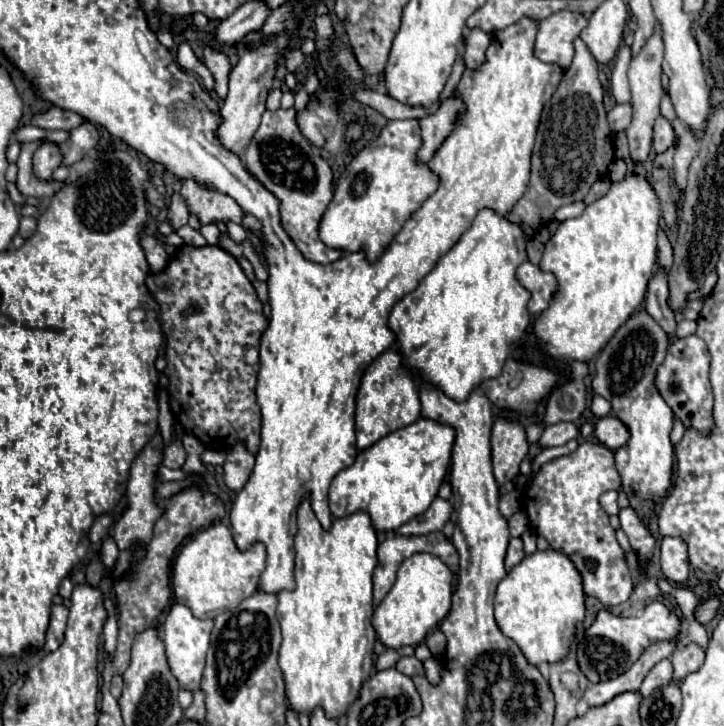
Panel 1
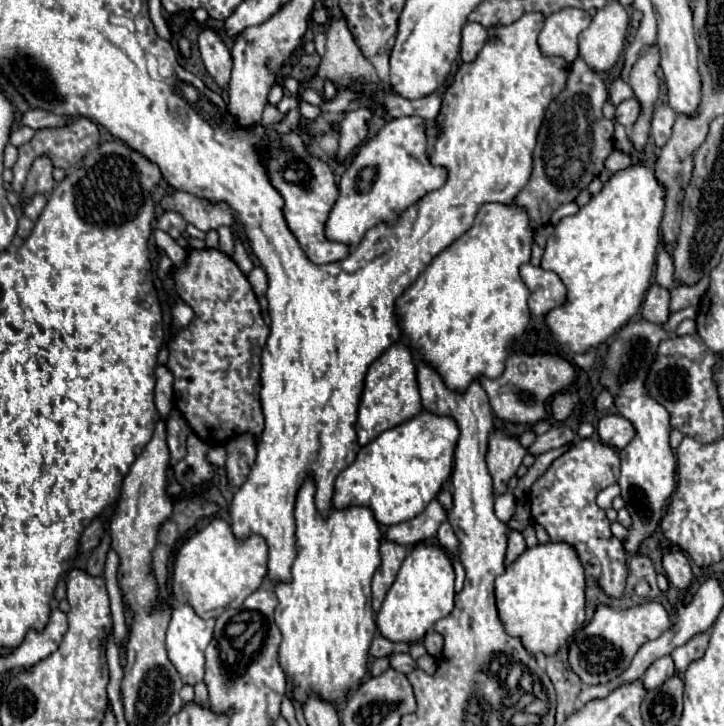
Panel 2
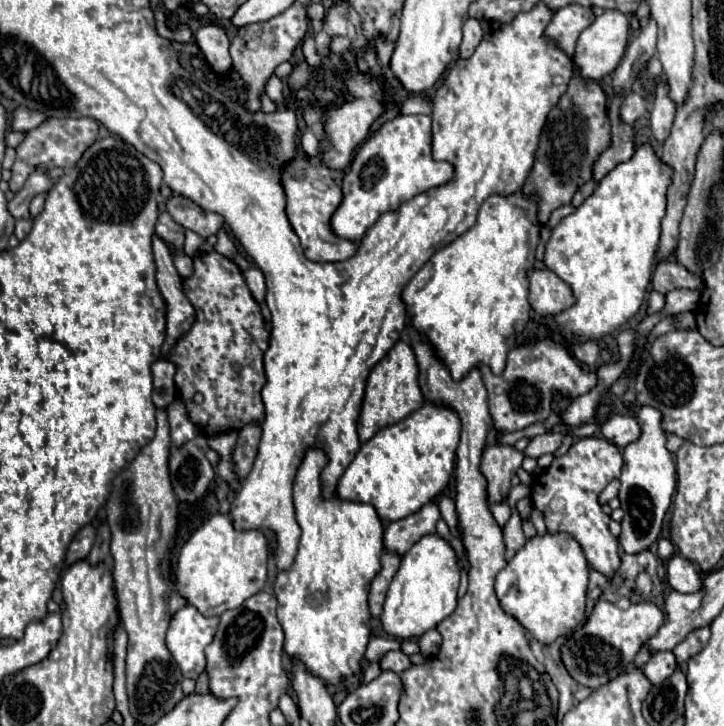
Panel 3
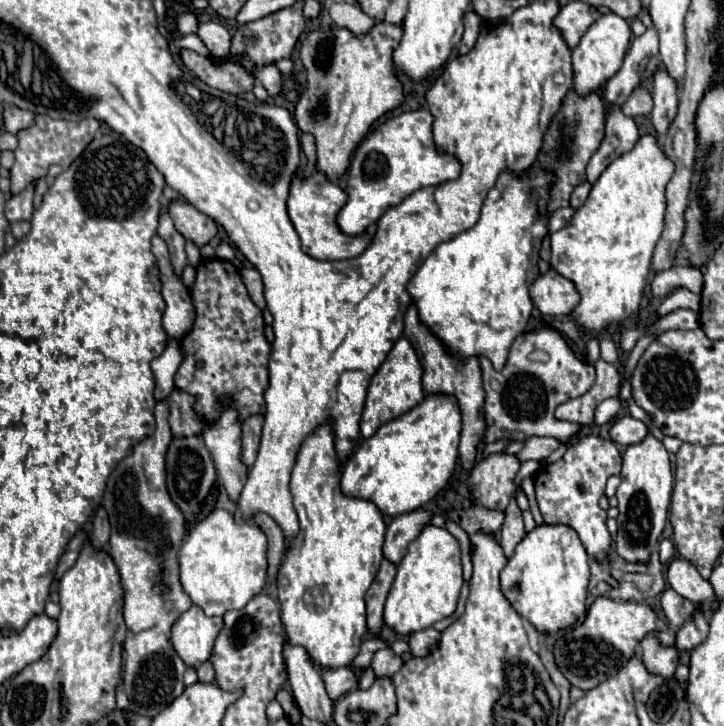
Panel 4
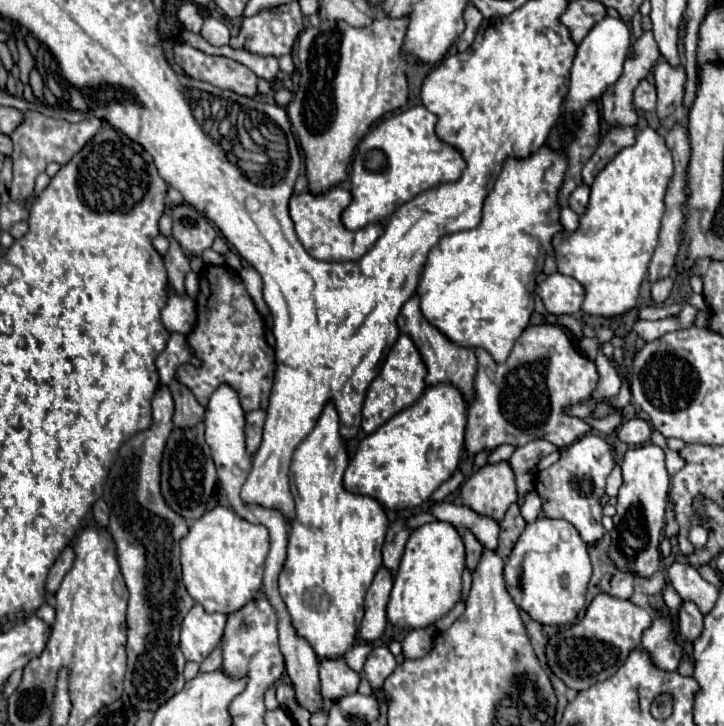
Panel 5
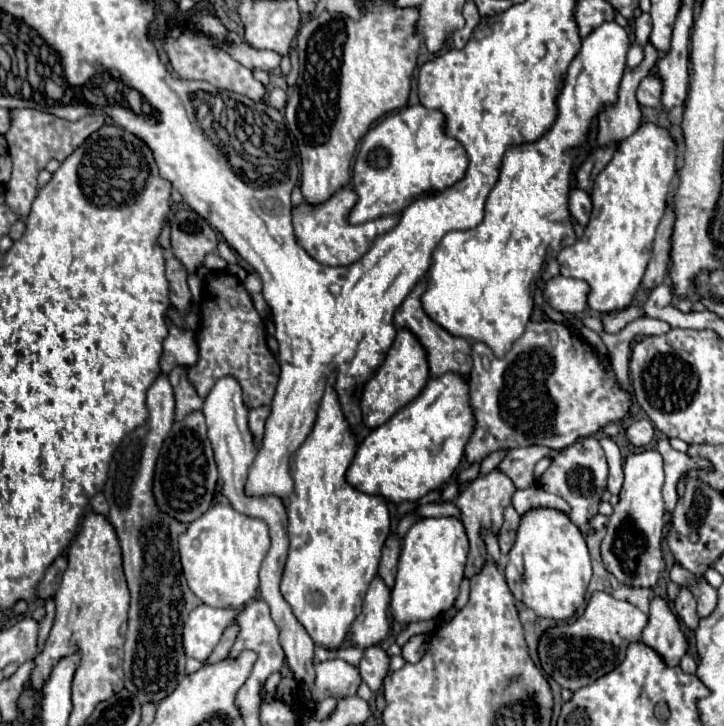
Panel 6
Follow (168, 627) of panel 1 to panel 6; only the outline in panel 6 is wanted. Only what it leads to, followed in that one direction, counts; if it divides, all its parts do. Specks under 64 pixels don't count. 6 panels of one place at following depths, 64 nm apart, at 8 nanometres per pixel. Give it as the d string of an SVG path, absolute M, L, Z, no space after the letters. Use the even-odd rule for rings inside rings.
M206 604L196 606L184 624L182 640L186 656L204 662L232 620L232 608L210 608Z

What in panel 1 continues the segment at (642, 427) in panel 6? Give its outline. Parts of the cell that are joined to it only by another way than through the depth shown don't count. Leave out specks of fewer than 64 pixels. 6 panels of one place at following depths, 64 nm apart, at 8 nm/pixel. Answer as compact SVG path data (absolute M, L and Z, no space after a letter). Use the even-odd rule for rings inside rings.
M616 416L600 418L594 428L594 434L598 442L610 450L616 450L628 442L628 428Z

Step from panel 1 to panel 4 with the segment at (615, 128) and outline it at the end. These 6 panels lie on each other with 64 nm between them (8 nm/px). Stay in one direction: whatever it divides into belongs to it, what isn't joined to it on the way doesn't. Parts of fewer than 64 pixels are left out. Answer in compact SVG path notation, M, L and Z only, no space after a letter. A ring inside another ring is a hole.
M636 88L632 96L622 104L622 112L630 118L648 116L652 112L652 96L646 88Z

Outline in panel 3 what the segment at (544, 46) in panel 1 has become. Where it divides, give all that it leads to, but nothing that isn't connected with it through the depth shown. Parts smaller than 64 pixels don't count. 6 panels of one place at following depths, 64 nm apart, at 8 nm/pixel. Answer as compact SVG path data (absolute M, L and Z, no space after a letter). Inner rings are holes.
M570 4L570 6L564 6L554 12L552 20L548 22L548 26L544 30L544 36L548 40L552 40L556 44L556 48L564 50L572 58L580 32L584 28L588 28L588 24L592 24L592 20L594 20L594 14L590 8Z

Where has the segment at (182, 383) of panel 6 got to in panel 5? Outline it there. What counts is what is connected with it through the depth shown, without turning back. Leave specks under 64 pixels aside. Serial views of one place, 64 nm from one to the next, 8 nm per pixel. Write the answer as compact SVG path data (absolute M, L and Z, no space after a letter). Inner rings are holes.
M172 380L168 390L172 392L172 398L174 398L172 422L176 428L192 428L192 424L204 422L204 408L196 402L194 394L186 386Z

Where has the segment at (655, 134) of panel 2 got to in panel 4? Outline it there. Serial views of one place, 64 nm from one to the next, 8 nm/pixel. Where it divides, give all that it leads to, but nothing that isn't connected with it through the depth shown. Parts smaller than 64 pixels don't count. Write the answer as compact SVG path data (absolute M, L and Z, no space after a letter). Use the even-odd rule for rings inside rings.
M662 68L654 74L652 98L654 98L654 108L650 114L652 126L658 134L666 134L678 110L678 94L676 94L676 82Z

